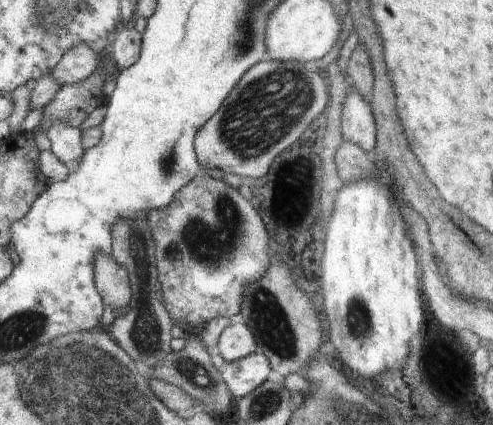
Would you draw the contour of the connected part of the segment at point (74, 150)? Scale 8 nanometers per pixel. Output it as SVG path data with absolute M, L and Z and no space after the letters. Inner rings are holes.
M58 121L52 127L48 127L48 139L52 144L52 153L69 169L74 169L82 160L84 150L80 129Z

